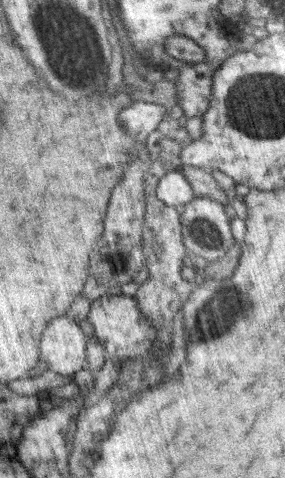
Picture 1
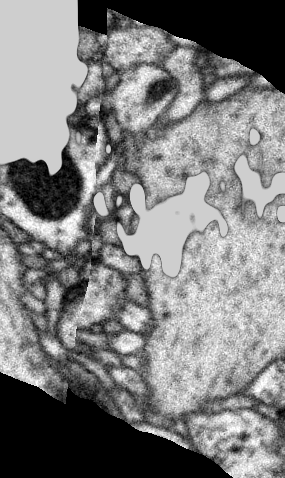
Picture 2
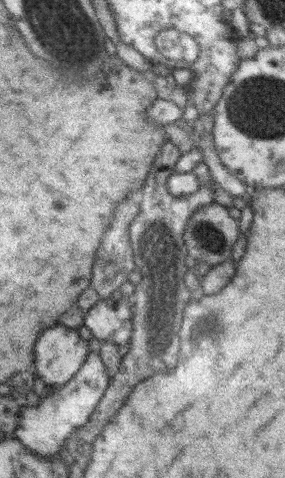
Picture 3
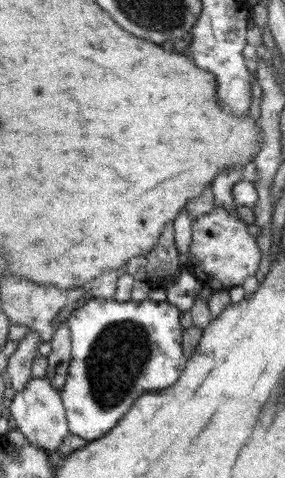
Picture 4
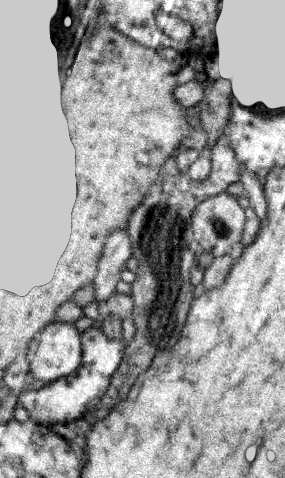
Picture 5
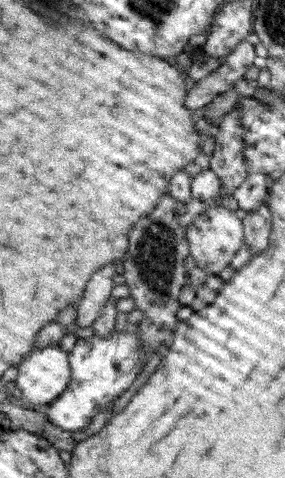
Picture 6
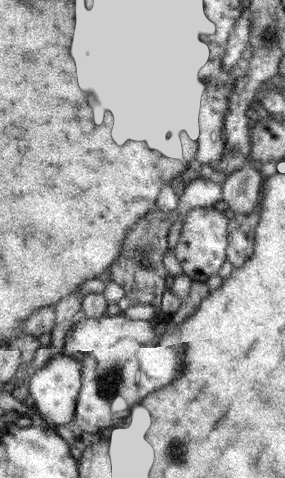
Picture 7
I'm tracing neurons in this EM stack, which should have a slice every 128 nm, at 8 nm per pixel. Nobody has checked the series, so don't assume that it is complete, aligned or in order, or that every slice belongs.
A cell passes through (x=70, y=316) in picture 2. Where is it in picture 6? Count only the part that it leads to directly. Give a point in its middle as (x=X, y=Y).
(x=215, y=236)

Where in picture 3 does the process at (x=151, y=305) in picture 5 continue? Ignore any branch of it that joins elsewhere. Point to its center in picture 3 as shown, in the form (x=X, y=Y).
(x=157, y=307)

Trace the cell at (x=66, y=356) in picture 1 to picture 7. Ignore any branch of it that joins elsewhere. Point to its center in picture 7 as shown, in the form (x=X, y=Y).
(x=54, y=390)

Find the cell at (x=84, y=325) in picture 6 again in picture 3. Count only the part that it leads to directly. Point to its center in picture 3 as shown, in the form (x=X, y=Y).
(x=113, y=263)

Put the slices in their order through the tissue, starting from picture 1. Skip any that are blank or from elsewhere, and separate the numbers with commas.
1, 3, 5, 6, 7, 4, 2

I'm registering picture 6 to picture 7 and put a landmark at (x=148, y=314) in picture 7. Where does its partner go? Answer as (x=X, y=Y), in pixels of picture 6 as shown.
(x=162, y=313)

